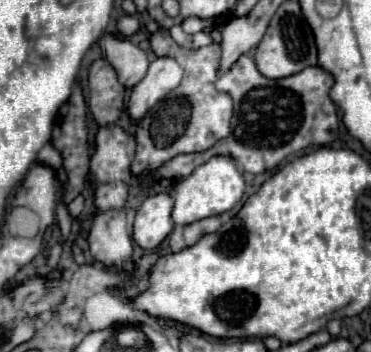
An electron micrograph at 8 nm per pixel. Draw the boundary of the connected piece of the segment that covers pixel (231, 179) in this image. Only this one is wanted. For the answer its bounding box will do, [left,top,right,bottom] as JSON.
[172,156,246,226]

